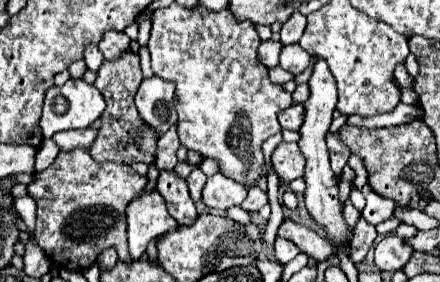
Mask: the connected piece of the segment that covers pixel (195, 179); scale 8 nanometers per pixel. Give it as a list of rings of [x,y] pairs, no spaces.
[[[195,168],[195,170],[187,176],[185,182],[187,182],[187,186],[189,186],[189,194],[191,194],[193,202],[199,202],[199,200],[201,200],[201,190],[203,190],[205,180],[207,180],[207,176],[205,176],[199,168]]]

